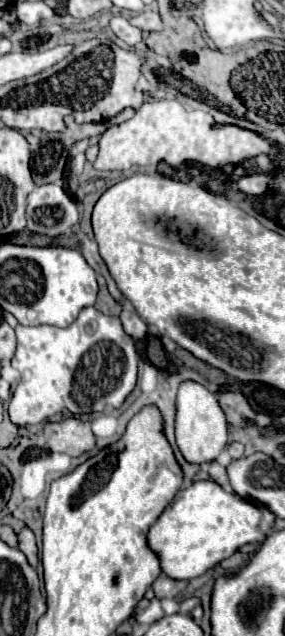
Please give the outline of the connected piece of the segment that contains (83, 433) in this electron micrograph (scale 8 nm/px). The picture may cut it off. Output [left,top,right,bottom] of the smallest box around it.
[43,417,95,457]

